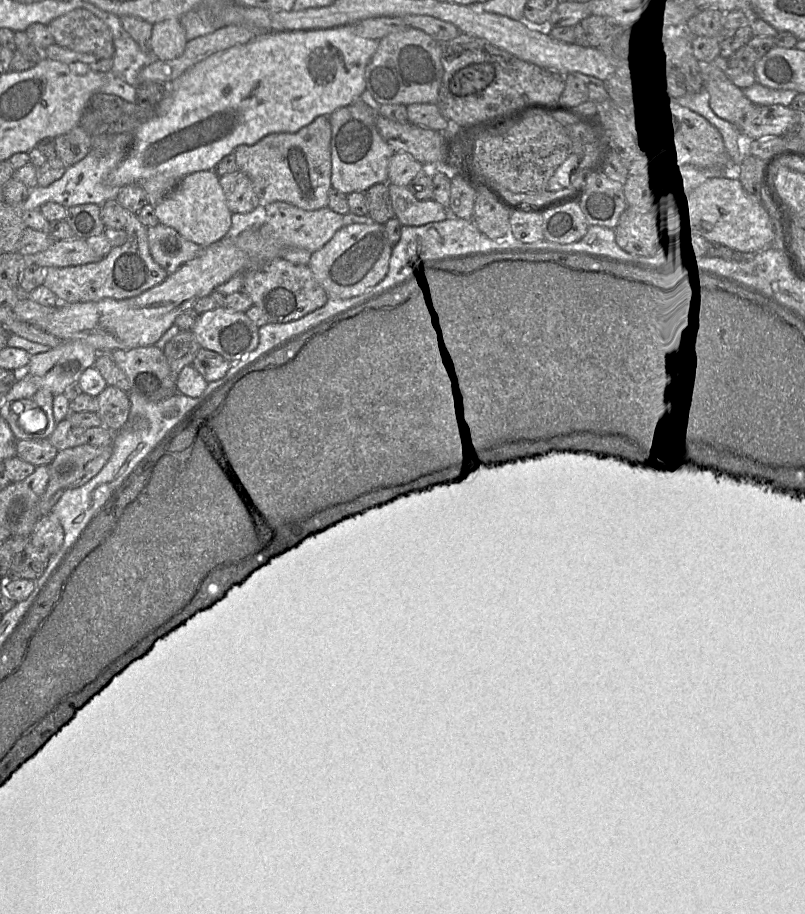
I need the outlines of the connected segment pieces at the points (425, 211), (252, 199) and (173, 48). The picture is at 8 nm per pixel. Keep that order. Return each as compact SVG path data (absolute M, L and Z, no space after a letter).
M388 184L394 216L402 226L422 226L445 220L448 209L434 199L419 200L407 186Z
M237 171L219 177L226 204L232 213L249 213L260 204L260 198L254 191L249 177Z
M177 18L167 19L152 27L151 53L161 61L180 57L188 43L185 30Z

